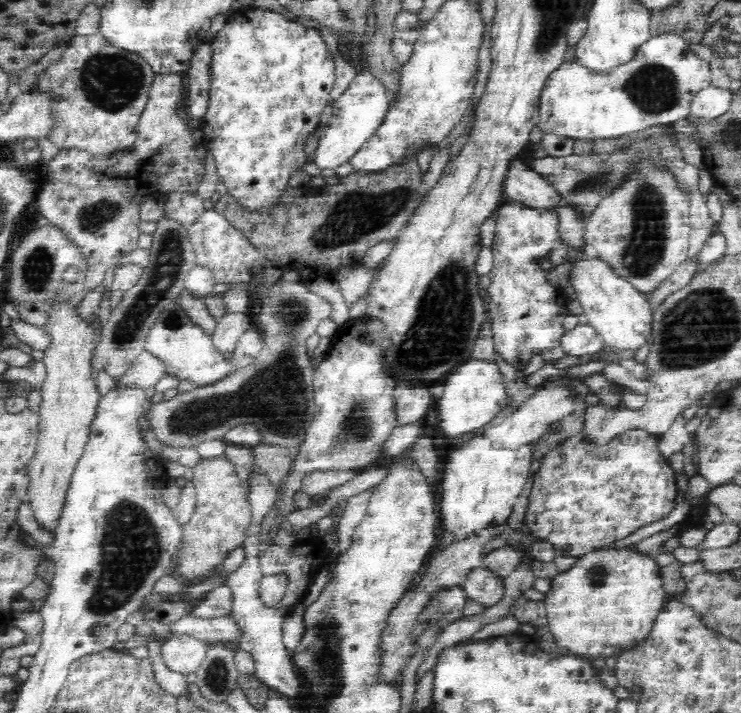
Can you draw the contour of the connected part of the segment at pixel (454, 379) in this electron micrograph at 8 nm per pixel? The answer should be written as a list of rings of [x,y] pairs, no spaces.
[[[472,359],[470,362],[455,368],[444,380],[446,380],[446,382],[442,382],[444,392],[438,400],[440,402],[440,406],[438,406],[440,424],[436,424],[436,428],[440,426],[446,440],[458,440],[466,434],[480,430],[504,406],[504,400],[507,397],[505,384],[495,362]]]

